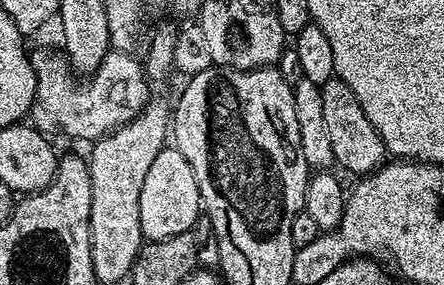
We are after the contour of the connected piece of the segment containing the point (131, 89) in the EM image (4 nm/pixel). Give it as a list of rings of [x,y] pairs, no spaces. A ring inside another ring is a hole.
[[[111,51],[107,57],[100,63],[100,67],[89,78],[87,85],[82,87],[74,85],[76,80],[69,64],[61,56],[45,57],[44,54],[33,54],[34,74],[38,82],[36,83],[36,95],[34,102],[28,114],[29,124],[40,132],[47,135],[53,134],[53,129],[62,128],[70,137],[75,137],[78,141],[87,141],[93,143],[99,137],[105,137],[108,131],[113,131],[120,125],[127,125],[133,117],[138,116],[147,105],[151,104],[150,85],[148,74],[144,68],[143,62],[138,61],[126,51]]]

